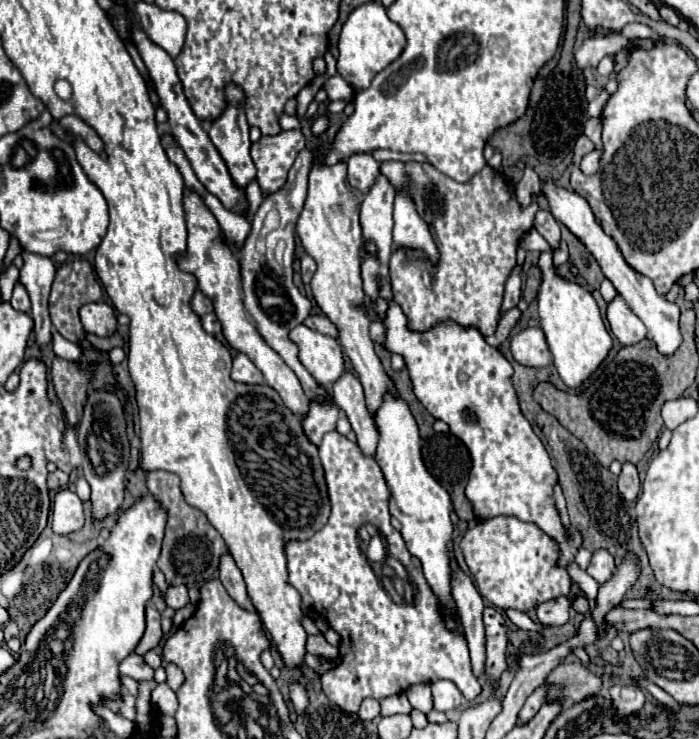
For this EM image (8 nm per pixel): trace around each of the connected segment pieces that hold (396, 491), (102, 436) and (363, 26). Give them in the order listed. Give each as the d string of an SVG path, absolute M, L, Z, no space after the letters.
M398 390L386 392L380 408L372 414L374 426L380 434L376 462L380 464L386 484L390 488L390 514L402 524L402 538L412 556L418 556L424 576L436 596L456 610L450 594L450 558L452 558L452 522L450 522L450 496L426 470L420 450L420 434L408 402Z
M92 392L84 406L78 428L78 444L82 452L84 476L92 488L92 518L104 520L116 514L124 500L124 472L130 460L130 442L126 436L124 404L114 392Z
M376 2L362 4L348 16L346 24L342 26L338 40L338 62L336 62L338 74L358 90L368 88L372 78L400 56L402 48L404 48L404 32L400 30L398 24L394 24L386 16L386 8Z

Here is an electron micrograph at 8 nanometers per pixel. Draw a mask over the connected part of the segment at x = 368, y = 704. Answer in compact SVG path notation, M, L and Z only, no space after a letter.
M364 698L358 716L360 716L362 720L374 720L374 718L378 716L378 712L380 712L378 700L374 700L374 698Z

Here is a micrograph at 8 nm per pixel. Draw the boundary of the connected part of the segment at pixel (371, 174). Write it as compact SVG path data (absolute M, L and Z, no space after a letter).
M354 154L348 160L348 182L362 194L372 188L372 180L380 176L380 164L370 154Z

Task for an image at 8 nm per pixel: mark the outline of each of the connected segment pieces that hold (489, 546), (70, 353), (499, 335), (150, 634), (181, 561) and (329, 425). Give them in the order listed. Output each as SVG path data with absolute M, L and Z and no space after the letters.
M496 516L470 528L464 534L460 546L462 546L464 560L476 580L480 594L496 608L502 608L502 610L516 608L516 610L526 612L540 602L548 602L558 596L570 594L572 580L566 568L560 568L560 564L556 564L556 560L560 558L560 548L556 548L556 540L552 540L542 528L536 528L536 524L516 520L516 516Z
M56 330L52 332L52 340L54 340L54 352L58 358L64 358L64 360L74 361L78 360L82 354L80 348L74 344L74 342L68 342L64 340Z
M512 308L512 310L504 312L502 318L500 318L500 324L498 324L498 330L496 330L492 336L488 336L486 342L492 344L492 346L500 346L504 340L508 340L510 330L512 330L514 324L518 322L518 318L520 318L520 310L518 310L518 308Z
M148 604L146 606L146 632L144 632L144 636L142 636L142 640L140 640L140 644L136 646L136 654L146 654L148 650L152 650L152 648L156 648L158 646L158 642L160 642L160 638L162 638L162 624L160 624L160 612L152 606L152 604Z
M154 470L146 474L146 486L148 486L148 494L154 496L154 500L168 514L162 552L158 558L158 568L164 572L166 584L200 586L202 582L214 578L214 572L218 570L218 560L226 552L226 544L222 536L216 532L216 528L208 522L208 518L198 508L186 504L180 492L180 478L172 472Z
M310 400L308 416L304 418L304 424L302 424L308 440L318 446L326 432L336 430L338 414L340 414L340 410L336 404L328 404L328 408L320 408L320 404L312 404L312 400Z

